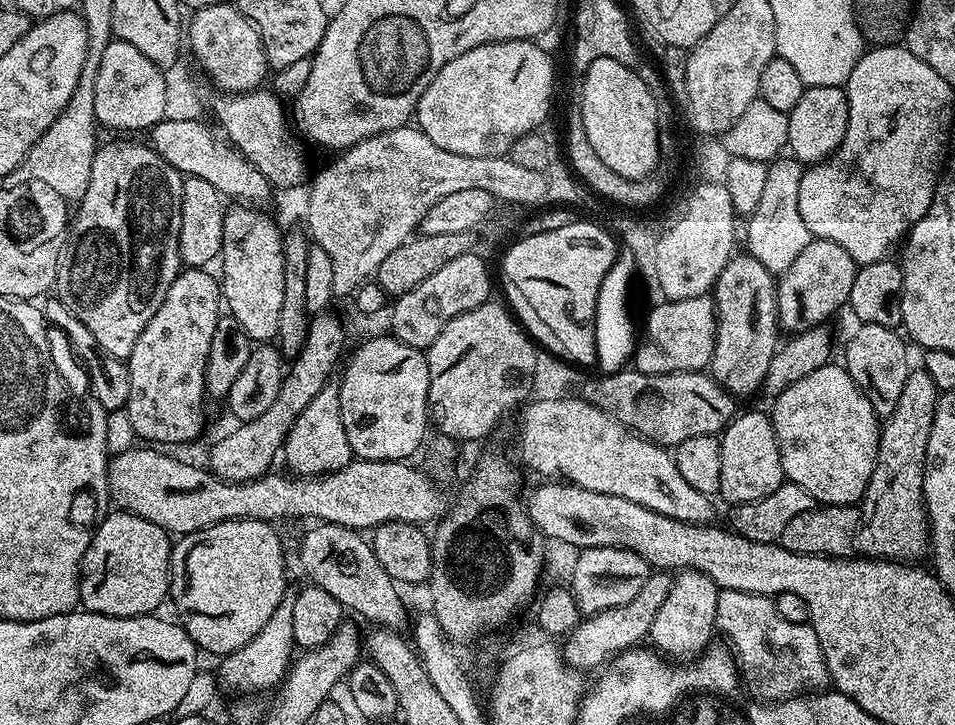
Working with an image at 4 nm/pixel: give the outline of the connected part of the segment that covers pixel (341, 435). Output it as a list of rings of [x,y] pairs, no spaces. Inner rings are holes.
[[[329,382],[310,398],[310,406],[298,414],[294,426],[284,439],[282,460],[288,463],[287,471],[302,476],[325,476],[351,464],[354,457],[350,442],[346,439],[346,426],[342,426],[342,402],[339,383]]]

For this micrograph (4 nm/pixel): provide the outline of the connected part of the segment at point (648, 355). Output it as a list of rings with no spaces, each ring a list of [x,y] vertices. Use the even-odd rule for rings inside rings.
[[[711,295],[685,300],[664,300],[657,308],[649,310],[644,333],[639,333],[634,353],[635,371],[641,372],[643,376],[661,376],[671,372],[699,372],[707,369],[712,362],[715,341],[716,306]]]

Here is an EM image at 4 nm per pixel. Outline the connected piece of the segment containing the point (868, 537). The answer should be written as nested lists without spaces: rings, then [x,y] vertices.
[[[923,370],[909,371],[906,386],[898,397],[898,406],[883,421],[880,429],[878,458],[874,474],[864,491],[860,510],[860,529],[856,548],[874,560],[920,562],[930,552],[930,525],[924,507],[924,467],[926,442],[930,442],[930,426],[934,426],[934,410],[938,389],[934,378]]]

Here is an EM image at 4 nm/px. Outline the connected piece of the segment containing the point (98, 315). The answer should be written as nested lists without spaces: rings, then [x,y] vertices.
[[[132,138],[121,140],[124,140],[121,144],[108,144],[105,148],[104,145],[97,147],[96,156],[93,158],[93,168],[90,170],[89,185],[86,186],[85,196],[79,207],[75,209],[68,234],[68,243],[62,253],[60,266],[56,270],[54,292],[64,303],[66,310],[70,310],[70,314],[74,314],[74,318],[78,318],[78,322],[83,322],[86,330],[90,330],[90,334],[94,334],[96,344],[102,346],[102,350],[106,350],[106,354],[114,354],[114,358],[127,362],[134,350],[134,342],[138,342],[138,334],[142,334],[142,330],[146,330],[150,318],[154,318],[154,314],[158,314],[158,306],[162,306],[166,292],[170,290],[174,278],[178,278],[178,274],[182,270],[178,254],[178,230],[182,226],[182,186],[185,177],[178,170],[174,170],[174,166],[170,166],[170,162],[166,162],[166,158],[159,156],[151,143],[135,144],[132,141],[135,139]]]

